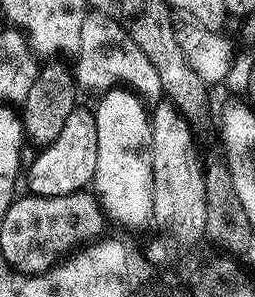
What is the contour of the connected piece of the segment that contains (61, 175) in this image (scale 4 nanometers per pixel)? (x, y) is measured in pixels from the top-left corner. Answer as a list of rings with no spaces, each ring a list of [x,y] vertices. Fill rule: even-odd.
[[[78,107],[67,115],[65,126],[59,130],[55,143],[44,146],[33,162],[28,162],[29,189],[35,197],[58,197],[80,193],[92,186],[95,175],[95,163],[99,163],[99,131],[95,127],[92,108]]]

